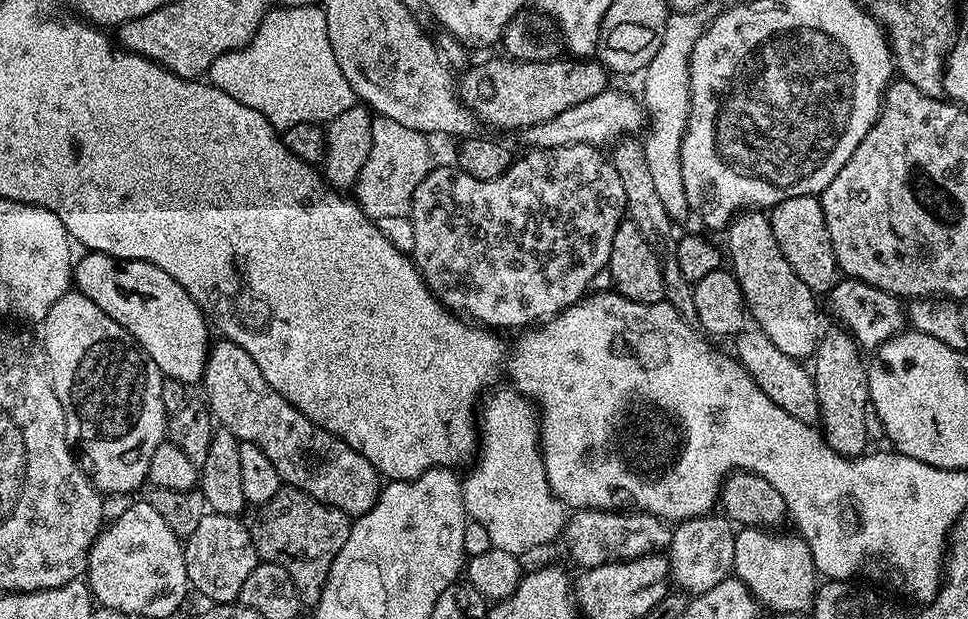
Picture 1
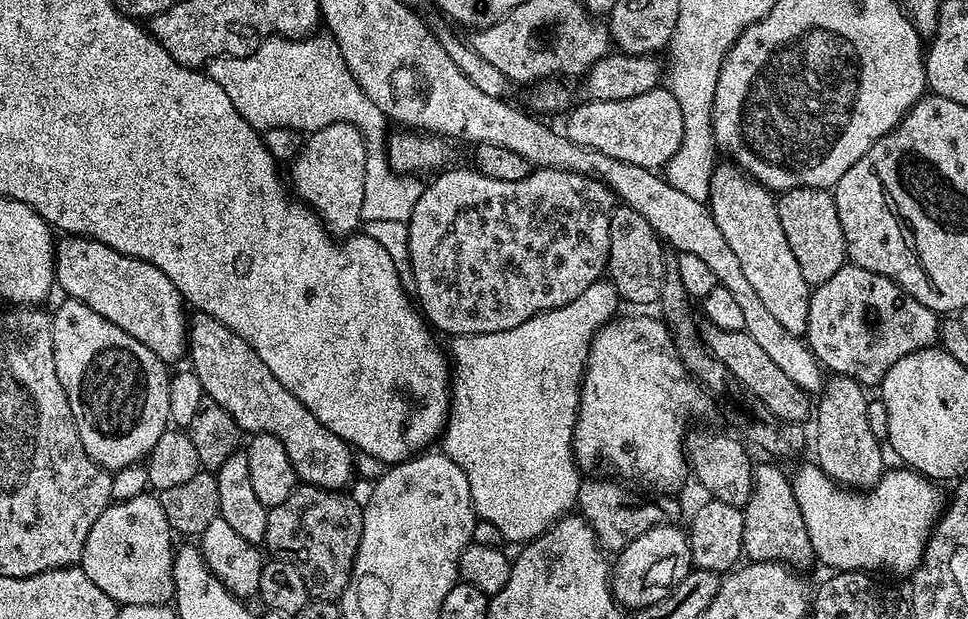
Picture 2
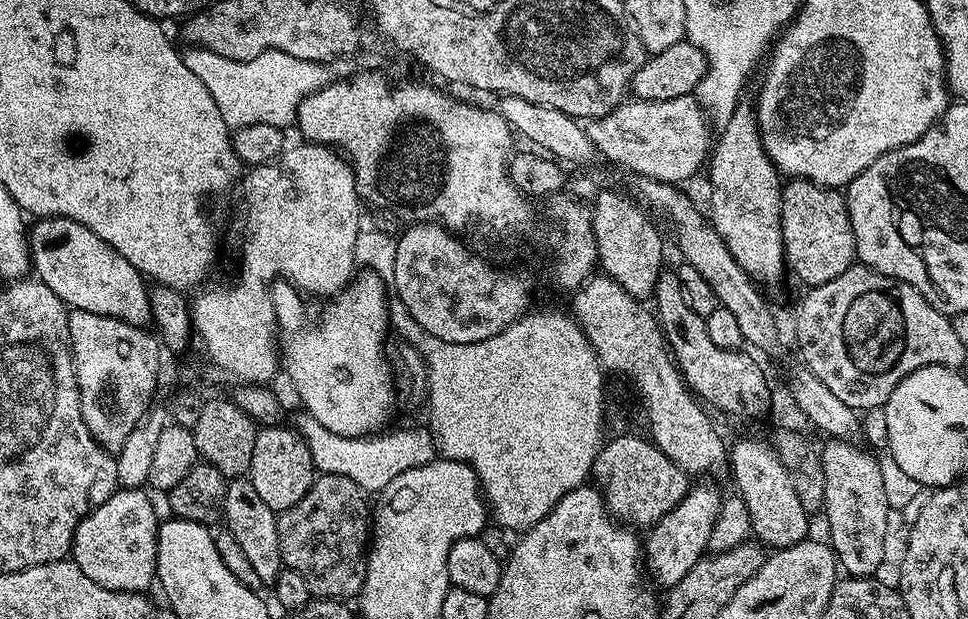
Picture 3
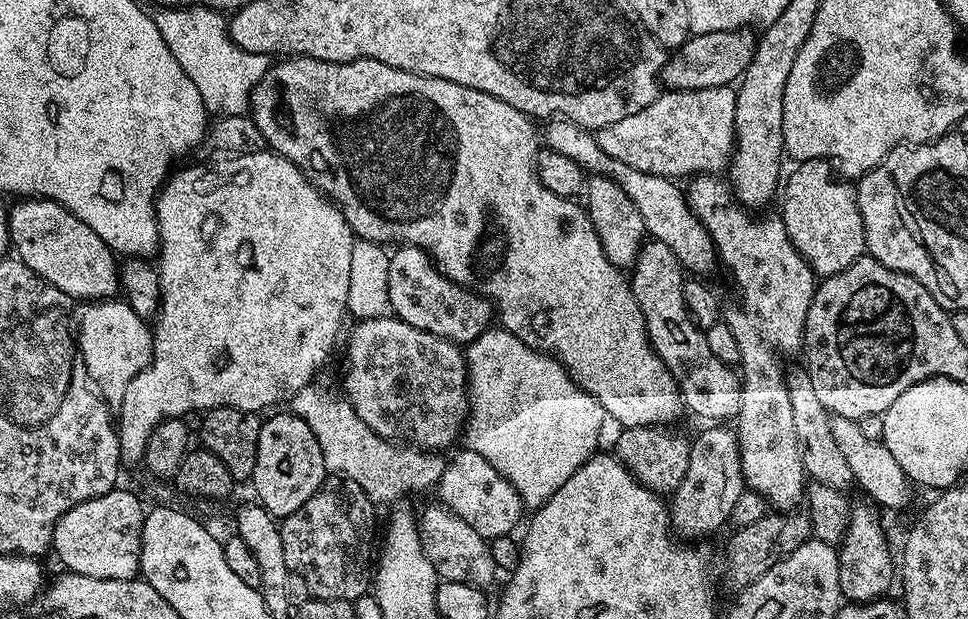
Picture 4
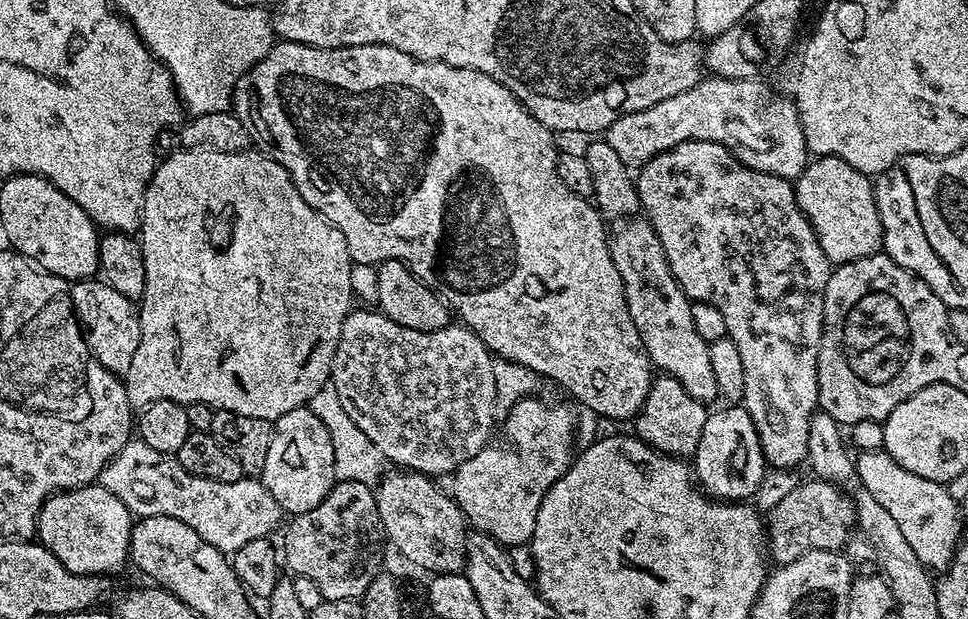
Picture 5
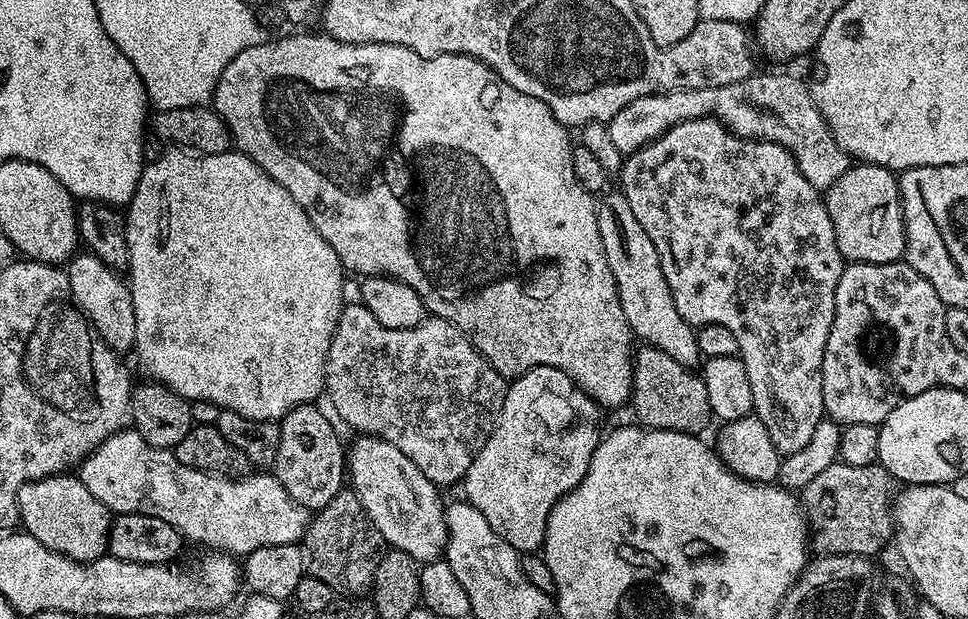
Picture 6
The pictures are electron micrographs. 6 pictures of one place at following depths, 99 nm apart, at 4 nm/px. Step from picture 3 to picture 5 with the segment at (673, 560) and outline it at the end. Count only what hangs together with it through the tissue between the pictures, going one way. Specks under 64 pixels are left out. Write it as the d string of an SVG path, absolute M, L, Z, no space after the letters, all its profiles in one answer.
M724 406L728 408L720 408L709 411L708 417L706 418L706 426L702 426L702 438L698 438L698 446L696 447L695 456L691 457L690 464L694 469L695 479L698 481L699 487L702 489L704 495L711 496L713 500L722 500L725 502L748 502L755 497L758 486L762 486L762 478L766 471L766 461L762 454L762 446L760 445L760 439L758 438L758 430L754 426L754 422L750 418L748 411L742 406Z

